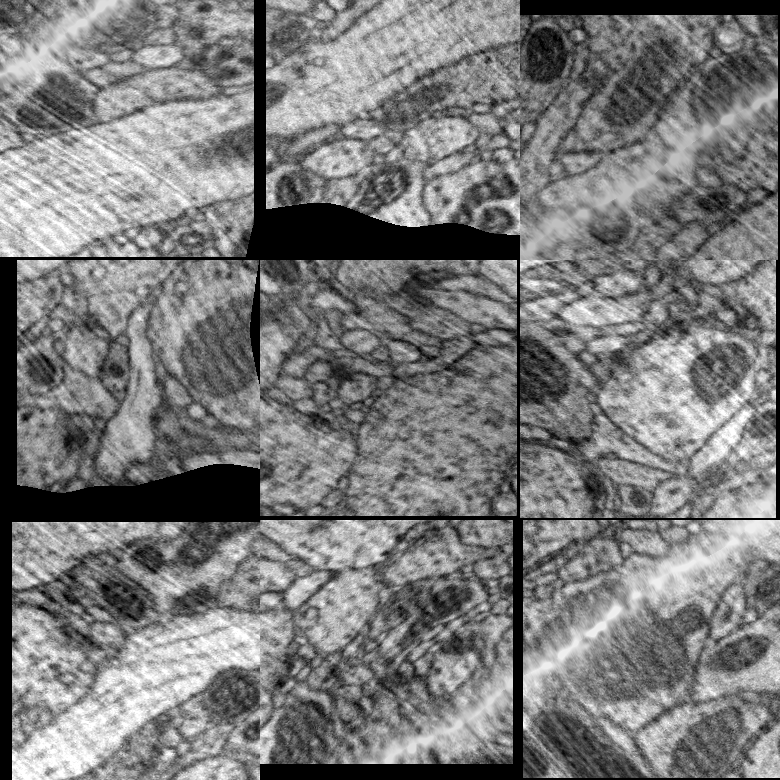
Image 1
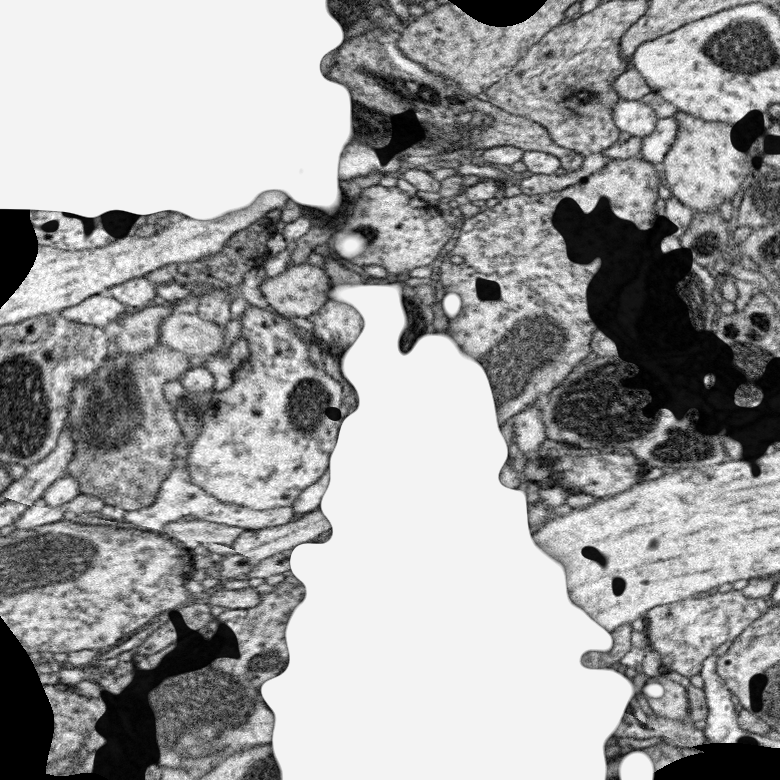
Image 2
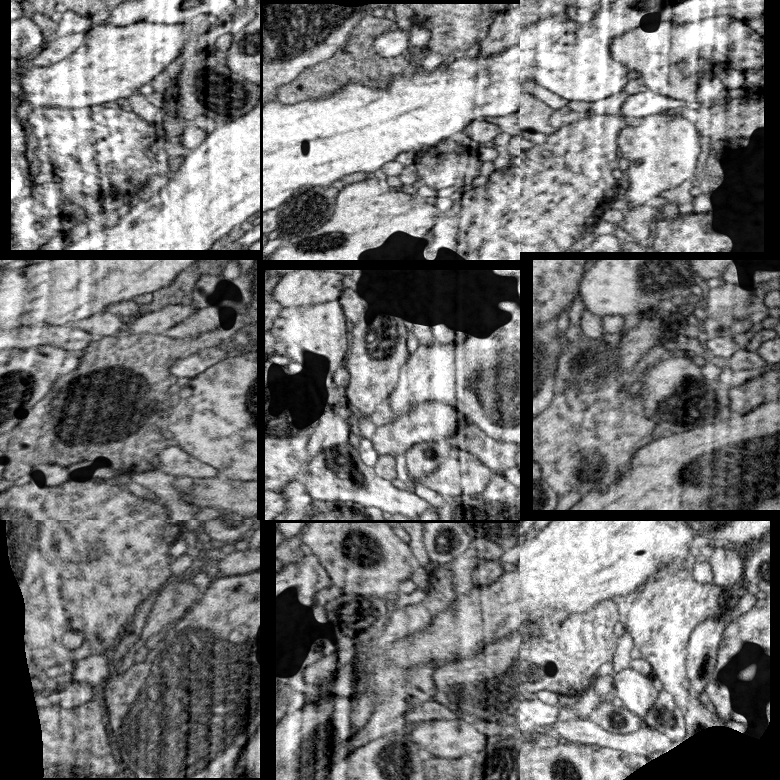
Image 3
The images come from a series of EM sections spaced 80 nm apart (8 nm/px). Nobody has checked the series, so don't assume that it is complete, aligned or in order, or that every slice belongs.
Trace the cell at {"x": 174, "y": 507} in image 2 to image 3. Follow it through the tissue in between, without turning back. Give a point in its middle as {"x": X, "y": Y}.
{"x": 177, "y": 462}

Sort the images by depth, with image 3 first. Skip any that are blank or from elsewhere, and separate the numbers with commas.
3, 1, 2

